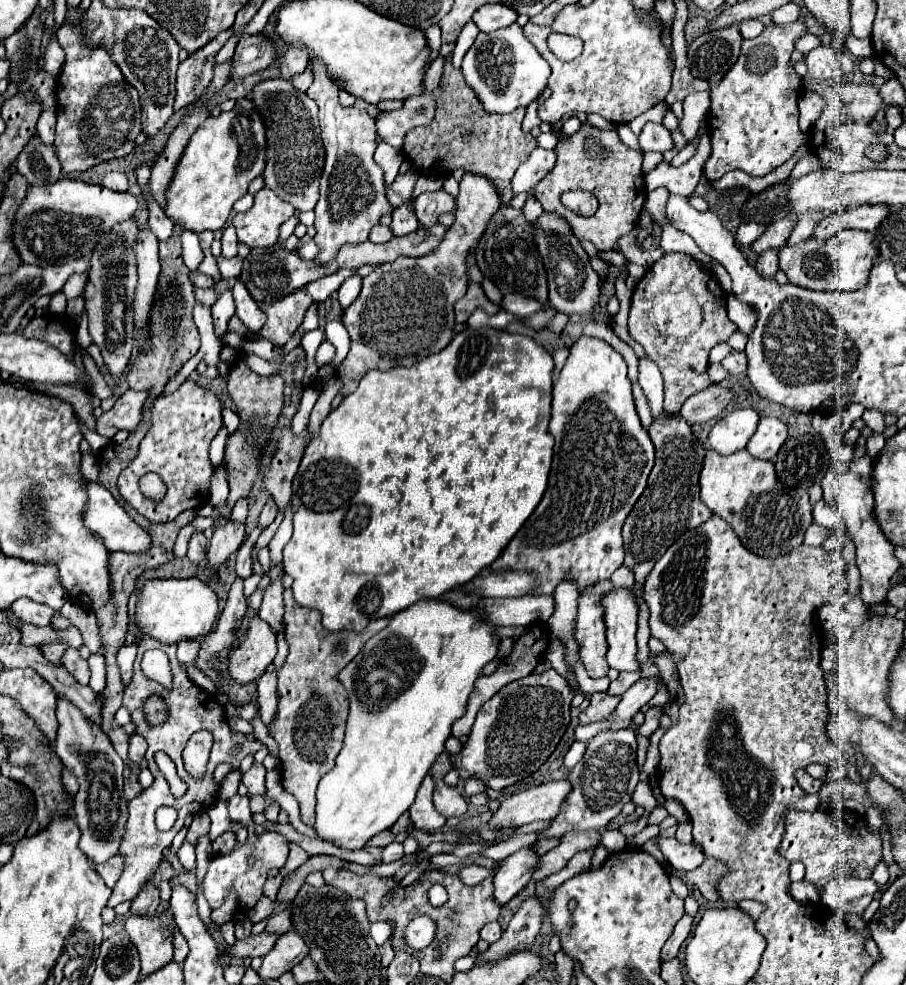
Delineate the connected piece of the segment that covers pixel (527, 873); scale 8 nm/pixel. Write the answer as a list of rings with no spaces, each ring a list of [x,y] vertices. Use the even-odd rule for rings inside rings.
[[[524,847],[518,853],[506,857],[500,863],[498,873],[494,875],[494,899],[500,905],[508,903],[532,879],[532,871],[536,869],[536,863],[538,857],[530,851],[530,847]]]

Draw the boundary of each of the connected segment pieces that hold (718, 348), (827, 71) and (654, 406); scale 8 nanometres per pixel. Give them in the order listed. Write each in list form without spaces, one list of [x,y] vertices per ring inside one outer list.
[[[727,343],[716,345],[710,351],[709,363],[720,363],[731,351],[732,348]]]
[[[824,45],[812,49],[806,55],[806,67],[808,67],[808,75],[816,83],[838,81],[844,75],[838,63],[838,53],[832,47],[824,47]]]
[[[646,355],[638,359],[638,383],[644,391],[644,395],[650,401],[650,409],[654,417],[662,417],[662,375],[654,361],[650,361]]]

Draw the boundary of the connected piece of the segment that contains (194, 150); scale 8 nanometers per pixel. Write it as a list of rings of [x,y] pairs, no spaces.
[[[246,97],[236,101],[236,107],[228,113],[222,113],[220,117],[208,117],[196,133],[190,137],[190,143],[186,145],[184,153],[178,159],[174,179],[170,181],[170,189],[166,191],[166,205],[164,213],[172,221],[180,223],[182,229],[192,231],[192,233],[202,233],[202,231],[218,231],[226,225],[232,205],[236,199],[246,195],[248,185],[254,177],[262,175],[266,165],[266,135],[264,135],[264,123],[254,109],[254,103]]]

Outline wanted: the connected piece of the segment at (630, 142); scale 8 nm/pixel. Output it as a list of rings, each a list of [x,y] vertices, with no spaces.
[[[620,125],[620,127],[618,127],[618,135],[620,135],[620,139],[622,139],[628,147],[640,151],[640,147],[638,147],[638,137],[632,133],[632,129],[630,129],[628,125]]]

